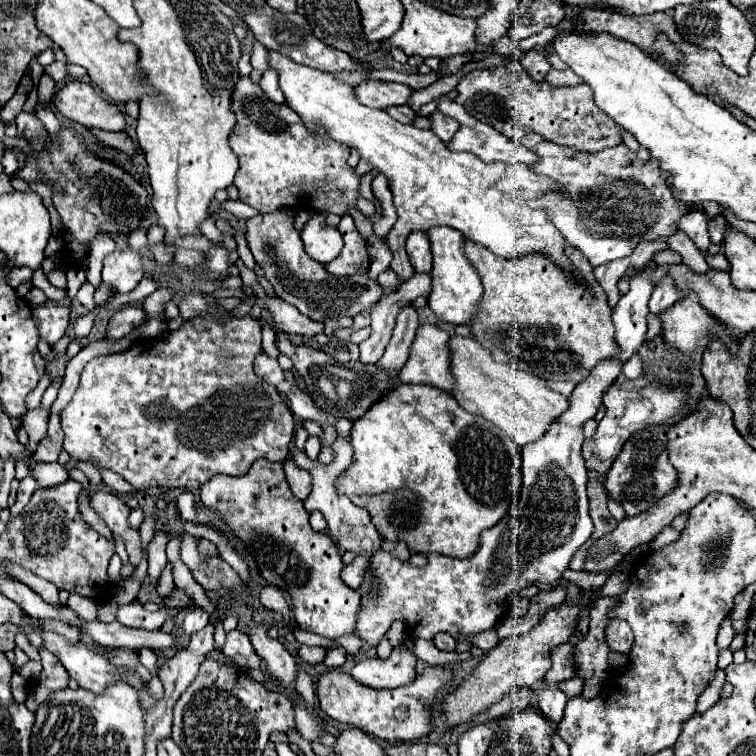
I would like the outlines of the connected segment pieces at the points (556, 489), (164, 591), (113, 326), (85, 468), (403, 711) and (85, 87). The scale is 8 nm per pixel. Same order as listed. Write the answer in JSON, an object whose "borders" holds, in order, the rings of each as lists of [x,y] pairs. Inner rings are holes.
{"borders":[[[[648,261],[642,271],[632,277],[630,281],[630,291],[620,297],[612,311],[612,321],[614,321],[614,339],[616,345],[620,347],[620,353],[614,355],[612,359],[600,361],[592,373],[576,385],[572,395],[568,397],[570,407],[548,427],[548,431],[534,443],[528,443],[524,447],[524,463],[522,463],[522,489],[516,505],[510,507],[510,511],[490,529],[486,529],[480,535],[480,543],[476,553],[472,553],[466,559],[454,559],[448,555],[438,555],[430,553],[426,557],[424,567],[414,567],[408,561],[400,561],[394,557],[390,551],[380,549],[376,555],[372,555],[370,563],[370,575],[372,575],[372,587],[370,595],[362,599],[358,617],[356,617],[356,635],[370,645],[378,647],[382,641],[384,633],[390,629],[390,623],[394,621],[404,621],[412,635],[418,639],[432,641],[434,635],[438,633],[450,633],[452,637],[472,637],[478,635],[486,629],[492,629],[498,619],[501,619],[507,606],[514,601],[514,597],[520,595],[522,589],[540,585],[540,583],[556,583],[562,573],[568,569],[568,563],[576,549],[588,541],[588,537],[594,531],[592,519],[588,515],[588,497],[586,497],[586,483],[588,483],[588,469],[584,465],[582,457],[582,443],[584,443],[584,433],[582,427],[588,419],[592,419],[600,409],[602,409],[602,397],[610,385],[618,381],[622,375],[622,365],[642,347],[646,339],[646,317],[648,317],[648,299],[652,295],[652,285],[648,283],[648,275],[652,275],[652,267],[656,267],[652,261]]],[[[168,563],[160,575],[160,581],[158,581],[158,593],[162,597],[166,597],[170,593],[170,575],[172,575],[172,565]]],[[[128,305],[128,307],[120,309],[114,317],[110,317],[108,327],[106,327],[106,337],[120,339],[120,337],[128,335],[134,327],[138,327],[142,319],[144,319],[144,311],[140,307]]],[[[78,462],[76,468],[84,472],[91,485],[98,485],[102,482],[99,471],[90,462]],[[83,463],[81,466],[80,464]]],[[[428,667],[412,683],[398,689],[372,689],[356,679],[350,673],[340,669],[330,669],[318,677],[318,703],[320,711],[330,719],[362,729],[368,735],[386,739],[386,741],[408,741],[418,739],[430,731],[430,709],[436,703],[440,689],[452,681],[452,671],[440,667]]],[[[68,81],[54,93],[52,101],[64,117],[84,127],[96,127],[104,131],[126,129],[124,113],[116,105],[110,105],[102,93],[88,83]]]]}

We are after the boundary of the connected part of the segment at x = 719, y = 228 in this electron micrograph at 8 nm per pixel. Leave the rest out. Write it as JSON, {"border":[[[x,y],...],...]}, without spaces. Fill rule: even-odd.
{"border":[[[716,215],[708,221],[708,231],[710,231],[710,241],[712,243],[718,243],[722,245],[722,239],[724,239],[724,231],[728,229],[726,225],[726,219],[722,215]]]}

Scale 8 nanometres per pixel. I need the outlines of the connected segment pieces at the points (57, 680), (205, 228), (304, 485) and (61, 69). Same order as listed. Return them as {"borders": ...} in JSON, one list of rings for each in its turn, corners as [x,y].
{"borders":[[[[40,647],[40,657],[44,661],[44,671],[40,673],[40,679],[36,683],[36,687],[30,691],[28,699],[26,699],[26,707],[30,711],[36,711],[38,705],[42,701],[46,701],[46,697],[52,693],[52,691],[58,691],[58,689],[66,689],[68,687],[68,671],[62,667],[62,663],[56,659],[54,653],[50,653],[46,647]]],[[[218,211],[210,215],[201,225],[200,231],[205,235],[209,240],[214,242],[221,242],[223,240],[222,233],[217,230],[216,220],[217,220]]],[[[288,457],[284,461],[284,473],[286,473],[286,479],[288,479],[292,493],[298,499],[306,499],[312,489],[312,477],[308,477],[308,473],[304,469],[298,469],[296,463],[292,461],[292,457]]],[[[54,61],[54,63],[50,63],[48,67],[44,67],[44,73],[50,75],[56,83],[62,83],[62,81],[66,79],[66,63]]]]}

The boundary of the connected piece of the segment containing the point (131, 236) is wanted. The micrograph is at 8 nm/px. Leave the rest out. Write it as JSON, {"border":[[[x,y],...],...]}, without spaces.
{"border":[[[140,228],[137,229],[137,232],[132,231],[127,234],[127,240],[129,243],[129,246],[139,251],[141,248],[145,247],[148,243],[147,236],[146,236],[146,230]]]}

